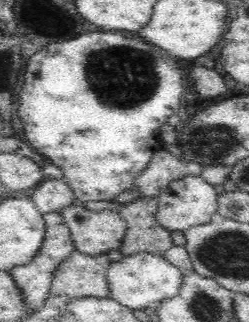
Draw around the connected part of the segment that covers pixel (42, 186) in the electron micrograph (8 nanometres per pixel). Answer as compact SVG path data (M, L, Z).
M60 179L41 181L28 195L43 215L59 213L62 208L72 205L75 198L65 181Z

